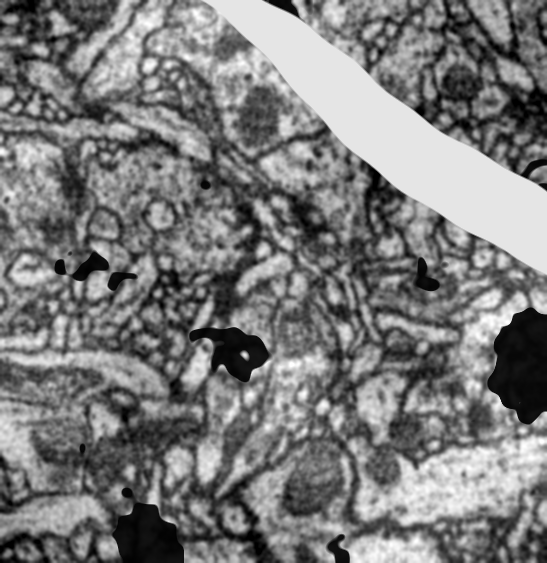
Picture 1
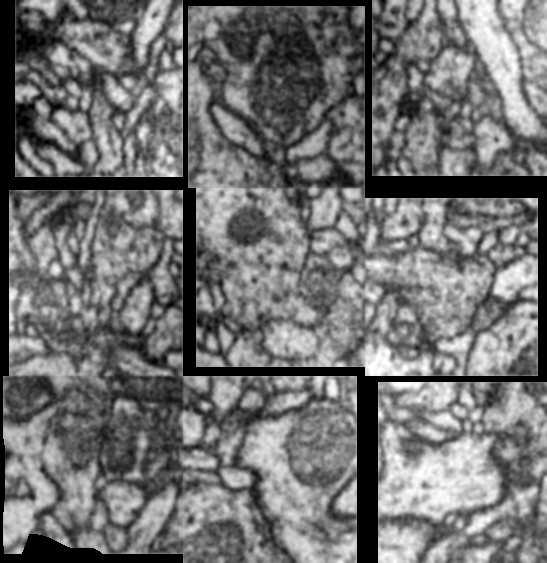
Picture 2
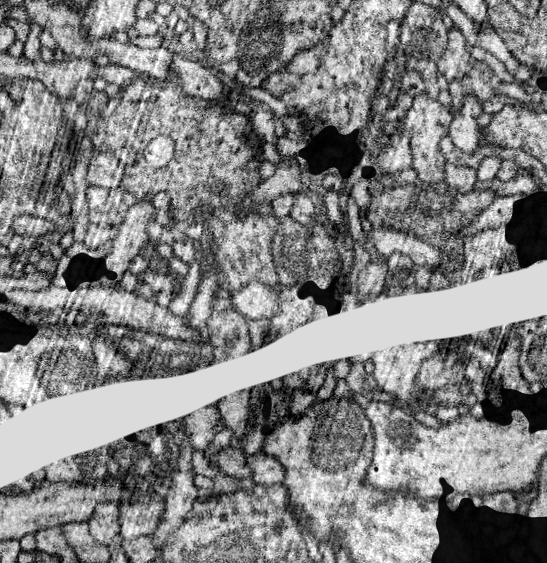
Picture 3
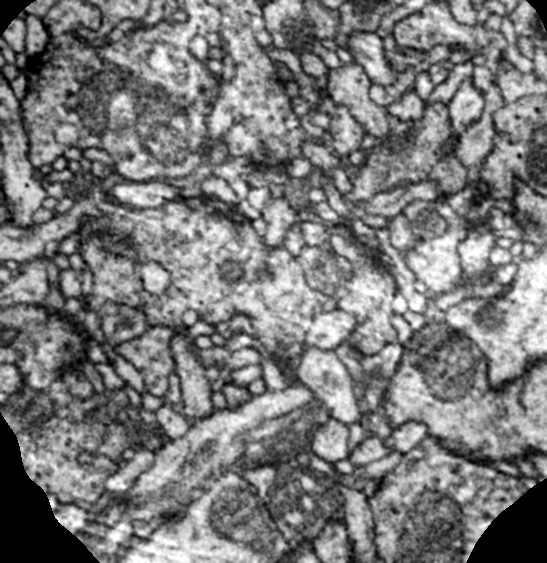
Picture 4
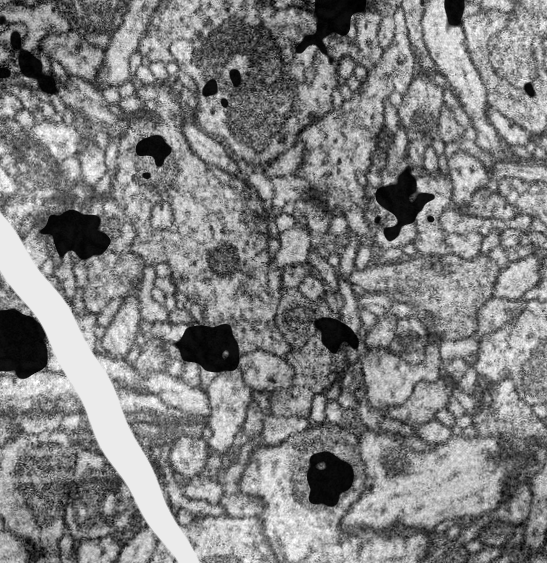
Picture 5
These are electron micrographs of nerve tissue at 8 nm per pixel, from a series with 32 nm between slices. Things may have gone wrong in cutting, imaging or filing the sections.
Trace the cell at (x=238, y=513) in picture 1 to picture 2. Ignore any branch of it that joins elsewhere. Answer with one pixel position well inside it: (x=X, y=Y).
(x=235, y=478)

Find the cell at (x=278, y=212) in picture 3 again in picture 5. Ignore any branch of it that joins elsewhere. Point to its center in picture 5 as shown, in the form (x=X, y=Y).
(x=292, y=276)

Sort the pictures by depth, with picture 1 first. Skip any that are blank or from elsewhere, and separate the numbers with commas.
1, 3, 4, 5, 2

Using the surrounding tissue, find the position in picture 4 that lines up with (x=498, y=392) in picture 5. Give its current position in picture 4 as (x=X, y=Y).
(x=524, y=207)

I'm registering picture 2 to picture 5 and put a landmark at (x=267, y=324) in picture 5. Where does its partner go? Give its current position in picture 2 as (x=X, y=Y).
(x=289, y=290)

